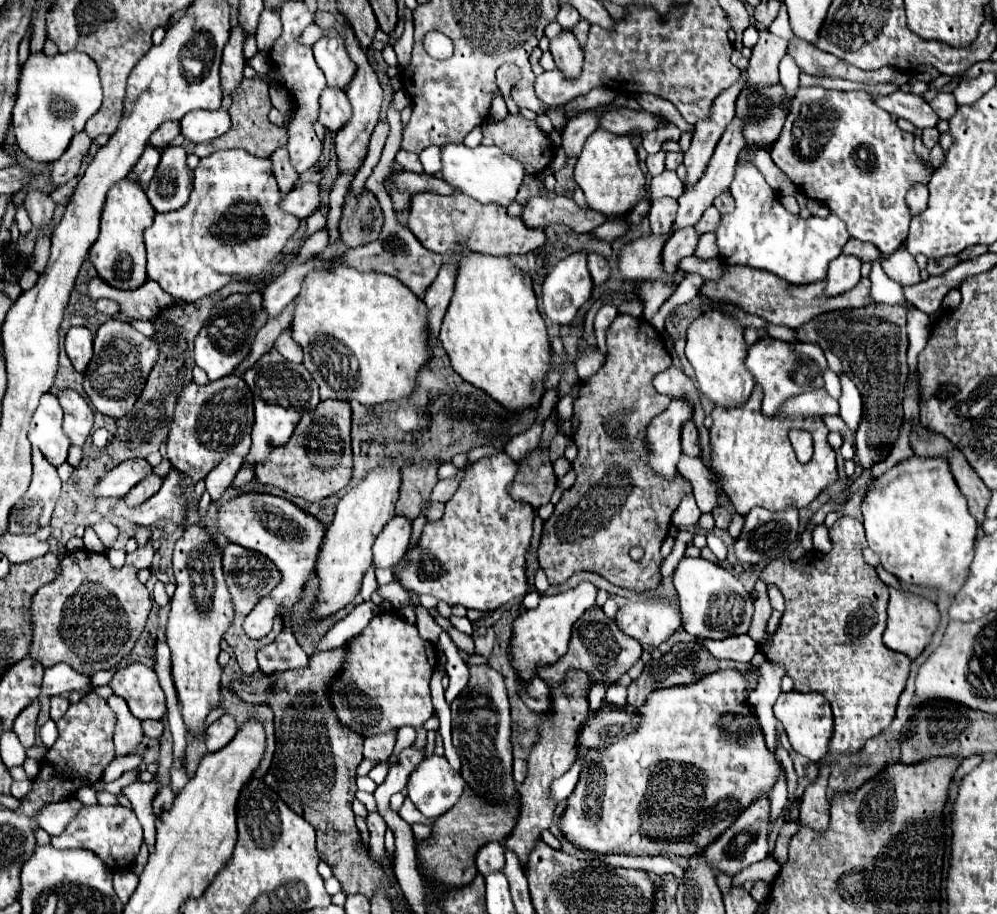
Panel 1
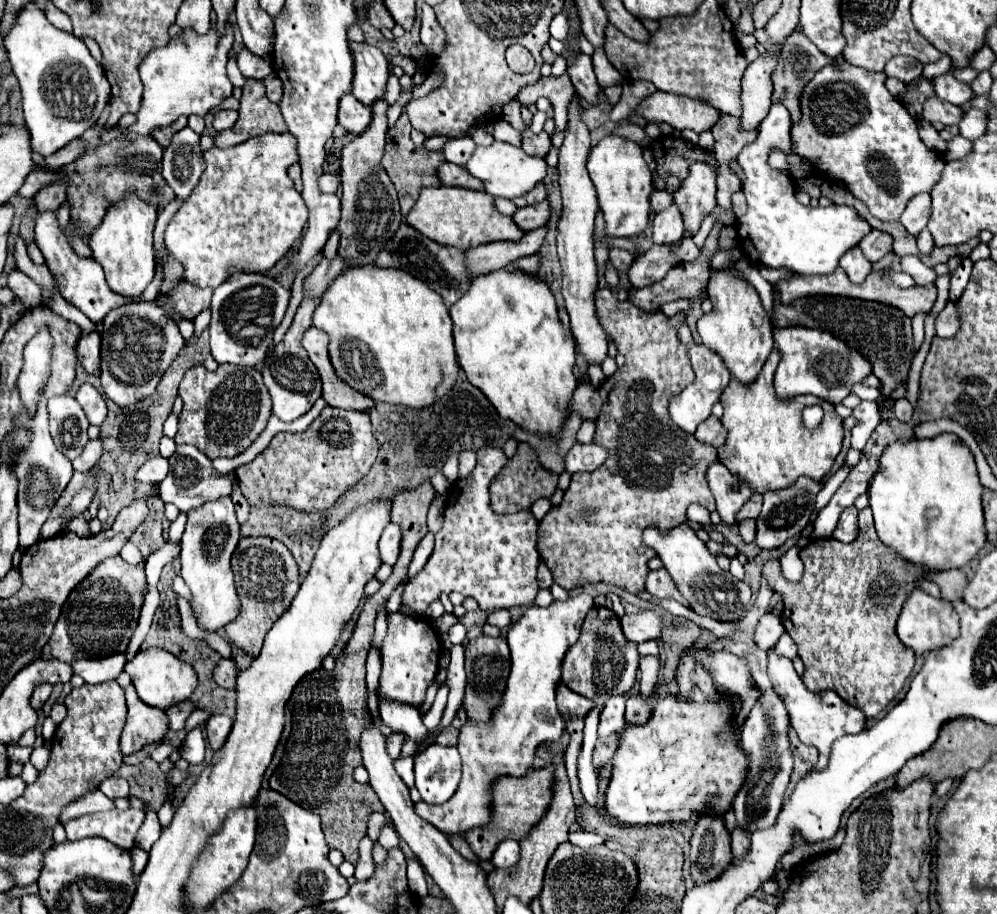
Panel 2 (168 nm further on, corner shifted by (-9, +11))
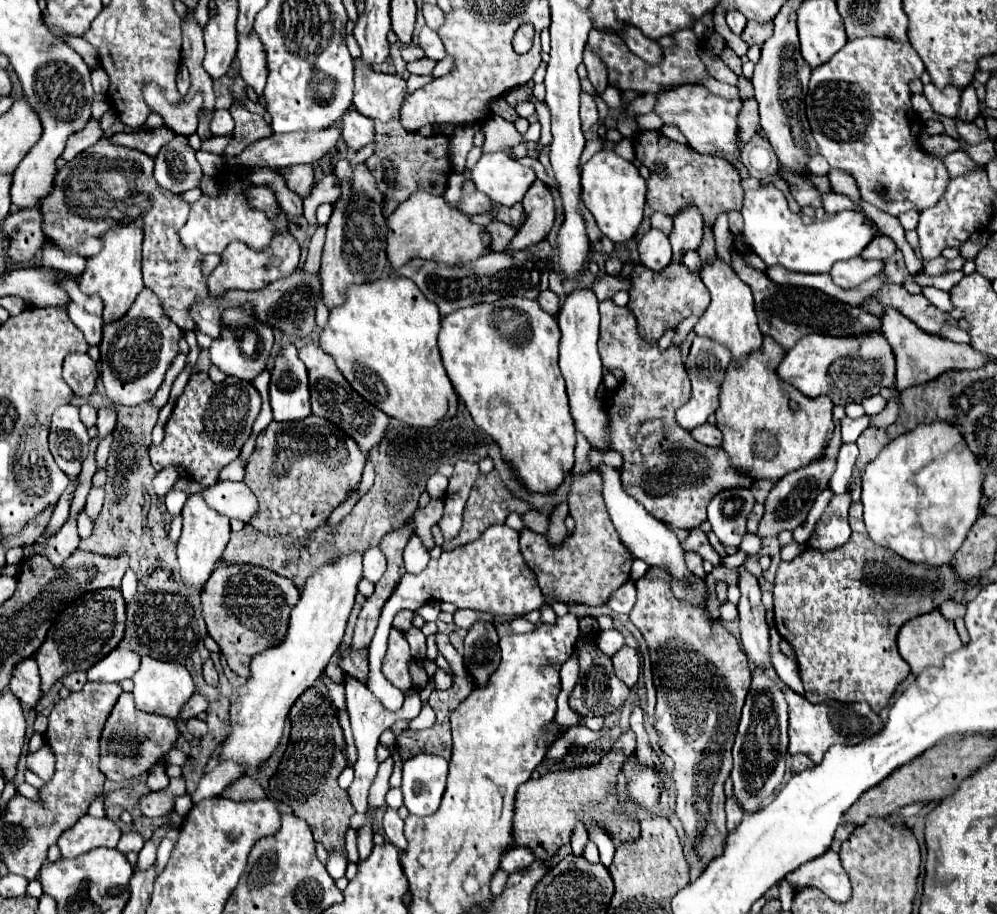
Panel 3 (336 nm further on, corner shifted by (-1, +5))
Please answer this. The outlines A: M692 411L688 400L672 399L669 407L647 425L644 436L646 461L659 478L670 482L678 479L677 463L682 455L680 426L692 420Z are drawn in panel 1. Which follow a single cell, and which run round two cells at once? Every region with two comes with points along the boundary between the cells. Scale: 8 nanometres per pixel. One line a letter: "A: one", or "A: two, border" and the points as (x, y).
A: one

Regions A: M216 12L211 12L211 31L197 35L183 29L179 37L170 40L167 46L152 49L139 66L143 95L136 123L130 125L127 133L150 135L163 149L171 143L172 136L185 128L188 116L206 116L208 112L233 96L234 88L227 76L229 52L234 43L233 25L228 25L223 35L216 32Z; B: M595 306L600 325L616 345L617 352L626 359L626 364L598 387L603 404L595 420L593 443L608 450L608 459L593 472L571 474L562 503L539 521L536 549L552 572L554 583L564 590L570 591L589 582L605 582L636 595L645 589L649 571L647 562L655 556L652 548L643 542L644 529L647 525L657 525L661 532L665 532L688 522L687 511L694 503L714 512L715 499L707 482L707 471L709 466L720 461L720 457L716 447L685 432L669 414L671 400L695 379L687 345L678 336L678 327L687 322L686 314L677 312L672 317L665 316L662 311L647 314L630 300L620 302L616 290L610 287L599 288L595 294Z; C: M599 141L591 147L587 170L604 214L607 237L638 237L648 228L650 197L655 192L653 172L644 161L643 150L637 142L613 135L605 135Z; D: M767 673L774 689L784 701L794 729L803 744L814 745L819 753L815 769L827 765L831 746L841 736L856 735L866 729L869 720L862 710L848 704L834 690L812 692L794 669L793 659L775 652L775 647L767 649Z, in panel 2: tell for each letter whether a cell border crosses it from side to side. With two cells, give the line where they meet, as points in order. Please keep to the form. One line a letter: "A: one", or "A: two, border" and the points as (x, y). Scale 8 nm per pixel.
A: two, border (187, 117), (180, 115), (168, 125), (156, 127), (148, 134)
B: one
C: one
D: one

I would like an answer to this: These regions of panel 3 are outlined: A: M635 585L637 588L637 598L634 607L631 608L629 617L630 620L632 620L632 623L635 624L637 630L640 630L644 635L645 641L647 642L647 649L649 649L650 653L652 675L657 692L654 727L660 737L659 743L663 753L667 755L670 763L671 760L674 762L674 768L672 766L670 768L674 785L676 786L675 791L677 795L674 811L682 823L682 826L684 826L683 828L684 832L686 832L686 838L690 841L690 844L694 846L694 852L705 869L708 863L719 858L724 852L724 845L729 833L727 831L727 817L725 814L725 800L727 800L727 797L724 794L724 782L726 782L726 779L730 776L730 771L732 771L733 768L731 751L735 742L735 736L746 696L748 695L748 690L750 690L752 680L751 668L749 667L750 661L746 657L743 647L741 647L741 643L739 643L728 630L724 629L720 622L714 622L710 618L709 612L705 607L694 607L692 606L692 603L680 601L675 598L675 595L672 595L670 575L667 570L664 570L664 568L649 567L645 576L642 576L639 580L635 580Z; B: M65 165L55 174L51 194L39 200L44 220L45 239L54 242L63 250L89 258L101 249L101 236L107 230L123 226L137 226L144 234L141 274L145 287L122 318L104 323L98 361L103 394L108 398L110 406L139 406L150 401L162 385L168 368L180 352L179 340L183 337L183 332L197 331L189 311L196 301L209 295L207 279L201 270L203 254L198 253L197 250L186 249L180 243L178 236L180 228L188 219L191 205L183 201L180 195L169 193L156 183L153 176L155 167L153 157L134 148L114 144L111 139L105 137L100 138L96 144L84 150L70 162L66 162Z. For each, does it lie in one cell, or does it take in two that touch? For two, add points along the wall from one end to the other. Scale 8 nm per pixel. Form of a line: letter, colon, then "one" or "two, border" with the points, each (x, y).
A: one
B: two, border (144, 287), (151, 290), (157, 296), (163, 311), (183, 331)

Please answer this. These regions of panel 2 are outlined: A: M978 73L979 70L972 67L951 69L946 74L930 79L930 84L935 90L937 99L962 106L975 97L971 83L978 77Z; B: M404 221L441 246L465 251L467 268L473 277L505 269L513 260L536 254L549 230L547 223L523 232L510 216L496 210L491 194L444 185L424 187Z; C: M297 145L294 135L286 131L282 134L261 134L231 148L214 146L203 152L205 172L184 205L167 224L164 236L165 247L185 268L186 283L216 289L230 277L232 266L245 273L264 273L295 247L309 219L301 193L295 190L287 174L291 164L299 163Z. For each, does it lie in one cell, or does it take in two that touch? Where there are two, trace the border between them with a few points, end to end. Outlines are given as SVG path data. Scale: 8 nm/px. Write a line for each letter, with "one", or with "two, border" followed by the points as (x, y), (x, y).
A: two, border (950, 72), (961, 81), (966, 81), (970, 84)
B: two, border (523, 232), (515, 240), (491, 241), (468, 248), (465, 251)
C: one

